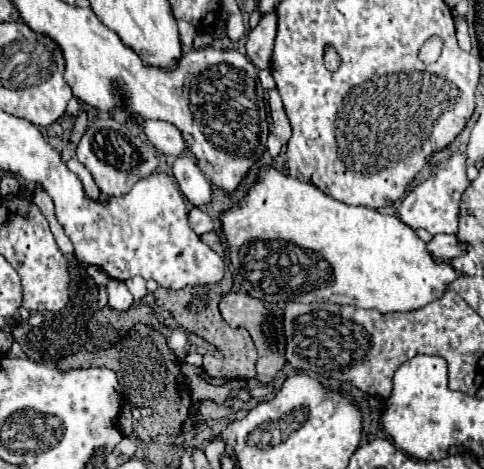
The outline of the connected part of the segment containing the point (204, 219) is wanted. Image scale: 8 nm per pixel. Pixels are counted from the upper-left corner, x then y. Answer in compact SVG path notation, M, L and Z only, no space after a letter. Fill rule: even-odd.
M194 207L194 209L188 213L188 221L190 221L190 227L192 227L198 235L212 231L212 219L210 219L210 215L208 215L206 211L198 209L198 207Z

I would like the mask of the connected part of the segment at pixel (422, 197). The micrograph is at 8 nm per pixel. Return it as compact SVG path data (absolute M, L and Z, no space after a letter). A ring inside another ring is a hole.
M452 155L448 161L440 163L432 177L424 183L420 183L416 189L412 189L406 199L400 203L398 213L400 219L410 225L412 229L426 229L428 233L456 233L458 229L458 199L462 197L462 191L468 187L466 179L466 157L464 155Z

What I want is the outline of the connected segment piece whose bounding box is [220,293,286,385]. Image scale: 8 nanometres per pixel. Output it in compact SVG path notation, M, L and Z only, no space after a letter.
M228 293L222 297L220 301L220 313L222 319L230 325L230 327L244 327L248 329L248 333L254 339L254 345L258 349L258 363L256 363L256 379L266 385L270 381L274 381L274 377L278 375L278 371L282 371L286 357L284 357L284 349L286 349L286 339L284 339L284 313L278 305L270 307L260 299L254 299L246 293Z

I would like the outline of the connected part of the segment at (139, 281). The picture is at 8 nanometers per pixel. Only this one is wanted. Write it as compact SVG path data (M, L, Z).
M130 277L130 279L126 279L124 283L126 283L126 287L130 289L130 293L134 295L136 303L140 303L142 297L148 293L148 291L146 291L146 281L144 281L142 277Z

